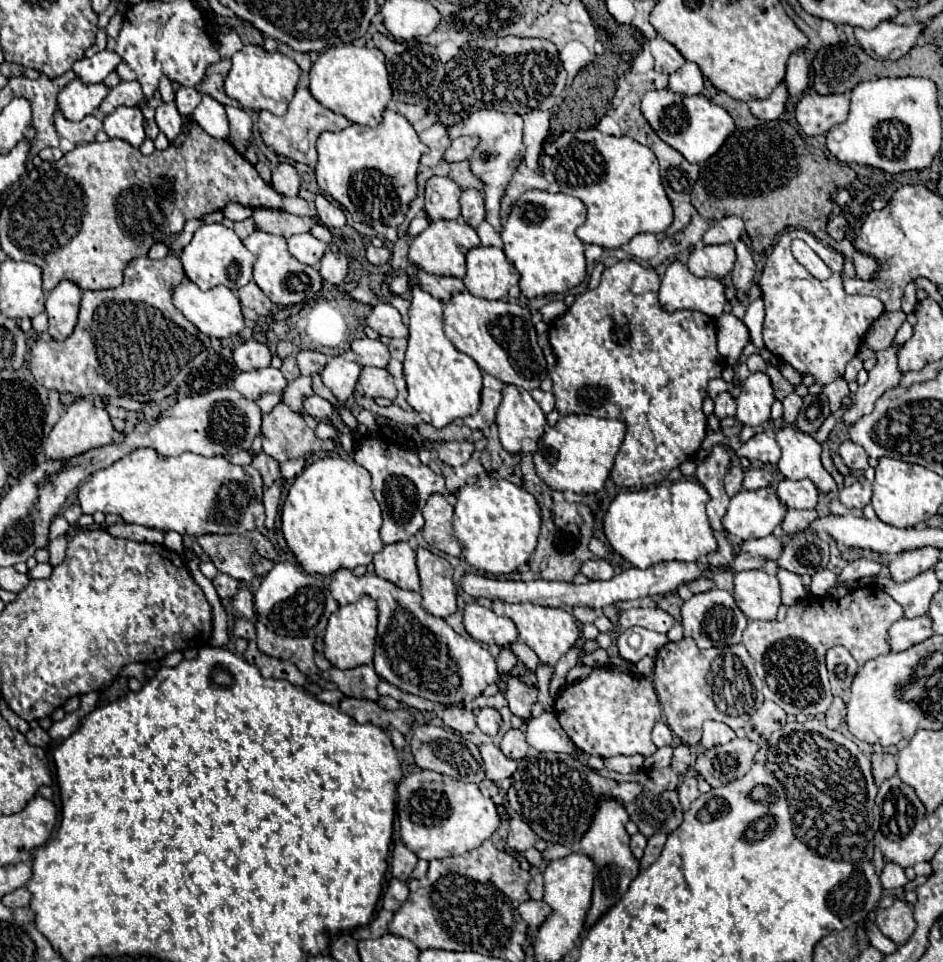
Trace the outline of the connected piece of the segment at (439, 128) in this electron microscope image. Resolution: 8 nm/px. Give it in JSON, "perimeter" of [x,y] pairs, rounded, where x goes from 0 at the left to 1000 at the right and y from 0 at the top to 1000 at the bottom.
{"perimeter":[[[460,128],[458,132],[454,132],[445,138],[445,147],[454,153],[454,159],[448,161],[445,169],[450,174],[462,174],[469,167],[469,161],[477,151],[477,142],[473,138],[473,132],[469,128]]]}

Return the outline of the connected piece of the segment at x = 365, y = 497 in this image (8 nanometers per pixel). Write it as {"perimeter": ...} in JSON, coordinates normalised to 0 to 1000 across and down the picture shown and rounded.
{"perimeter":[[[348,473],[324,483],[305,510],[305,517],[299,527],[298,542],[299,556],[324,596],[352,598],[358,591],[375,591],[380,587],[390,587],[394,585],[397,575],[401,575],[407,569],[403,560],[403,546],[405,546],[403,525],[392,510],[390,490],[369,475]]]}

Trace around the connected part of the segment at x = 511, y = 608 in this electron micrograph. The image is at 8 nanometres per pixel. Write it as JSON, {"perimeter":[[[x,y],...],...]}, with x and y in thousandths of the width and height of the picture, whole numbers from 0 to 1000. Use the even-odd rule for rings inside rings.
{"perimeter":[[[524,625],[522,629],[522,635],[526,639],[534,639],[534,641],[541,641],[545,648],[547,648],[547,654],[549,654],[549,664],[556,666],[568,681],[575,689],[581,689],[581,691],[590,691],[592,685],[611,668],[613,660],[615,660],[615,654],[613,654],[613,648],[609,643],[609,639],[600,633],[590,633],[590,631],[573,631],[573,629],[564,629],[564,627],[534,627],[534,625]]]}

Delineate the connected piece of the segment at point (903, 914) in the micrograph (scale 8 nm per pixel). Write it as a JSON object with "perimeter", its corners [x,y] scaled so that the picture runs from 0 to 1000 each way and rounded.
{"perimeter":[[[948,937],[946,943],[931,945],[929,962],[950,982],[959,982],[971,966],[967,943],[961,937]]]}

